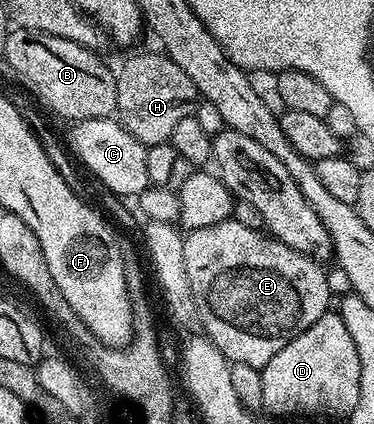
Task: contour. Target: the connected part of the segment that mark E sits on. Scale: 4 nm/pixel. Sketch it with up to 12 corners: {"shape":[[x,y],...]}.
{"shape":[[233,218],[188,231],[199,326],[262,369],[330,310],[313,256]]}

